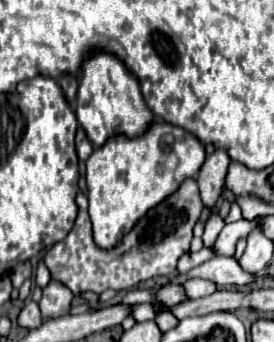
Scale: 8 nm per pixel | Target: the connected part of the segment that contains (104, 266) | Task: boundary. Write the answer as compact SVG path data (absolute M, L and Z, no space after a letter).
M186 178L176 192L172 192L168 198L164 198L158 206L150 208L138 224L122 238L120 244L116 244L110 250L98 248L92 238L92 222L88 216L88 198L84 192L76 196L76 204L80 208L78 218L74 222L74 228L70 234L56 242L46 254L44 262L52 274L54 280L60 280L64 286L68 286L74 294L80 294L84 290L92 290L100 294L102 290L128 290L132 286L138 286L140 282L158 278L158 276L172 276L176 274L178 260L190 252L192 242L192 230L198 222L204 204L198 194L198 184L194 178Z

